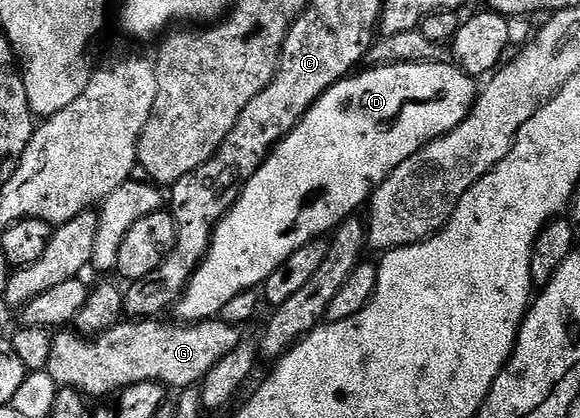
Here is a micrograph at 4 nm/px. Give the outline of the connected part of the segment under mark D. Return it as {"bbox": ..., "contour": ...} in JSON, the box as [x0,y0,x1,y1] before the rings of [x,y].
{"bbox":[176,62,475,321],"contour":[[[450,62],[383,64],[380,68],[367,67],[365,71],[333,84],[238,193],[230,213],[216,226],[206,257],[178,299],[176,313],[179,321],[215,319],[236,294],[265,285],[272,270],[276,270],[284,258],[300,250],[300,246],[333,233],[342,221],[355,215],[358,207],[362,203],[363,207],[373,197],[384,178],[388,178],[400,162],[412,158],[412,154],[425,144],[460,126],[474,107],[475,77]]]}

